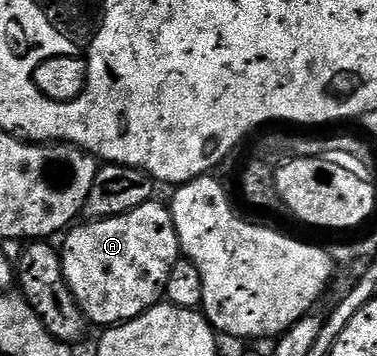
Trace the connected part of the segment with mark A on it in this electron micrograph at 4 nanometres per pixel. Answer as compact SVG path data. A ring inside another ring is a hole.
M152 200L121 216L84 223L84 226L76 225L66 231L61 257L65 280L88 323L95 325L96 322L99 328L110 328L141 316L151 306L160 305L169 284L169 272L173 272L173 264L181 260L179 237L170 209L164 203L162 206L159 200Z

